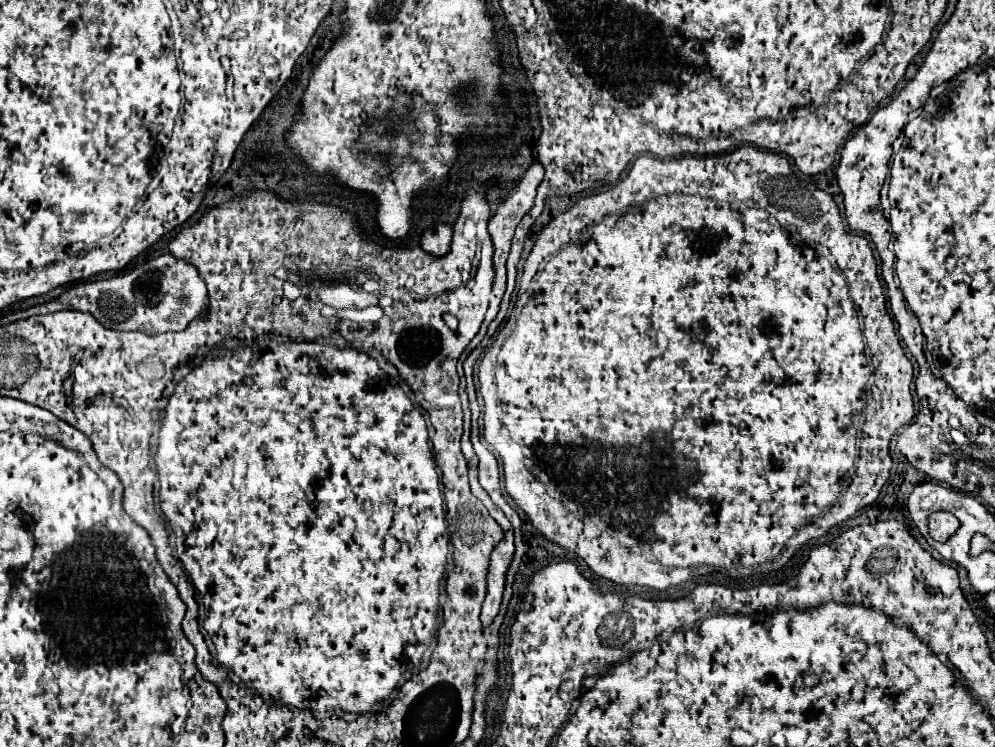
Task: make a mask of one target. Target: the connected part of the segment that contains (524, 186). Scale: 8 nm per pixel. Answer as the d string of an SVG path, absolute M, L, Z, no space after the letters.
M534 159L534 161L532 161L532 165L524 171L522 179L520 179L518 183L514 183L514 185L512 185L512 189L508 191L508 195L500 201L498 211L490 217L488 231L490 231L490 235L492 235L494 249L496 249L496 255L494 255L496 283L494 283L492 297L490 297L490 309L486 311L486 317L484 317L484 321L482 321L482 327L480 327L478 335L476 335L476 337L470 341L470 345L466 347L466 353L470 353L472 349L476 349L476 347L478 347L478 343L480 343L480 341L482 341L482 337L486 335L486 327L490 325L490 321L496 317L496 313L498 313L498 309L500 309L500 301L502 301L502 295L504 295L504 289L506 289L506 259L508 259L508 253L510 253L510 241L512 241L512 237L514 237L514 229L516 229L516 225L520 223L520 219L522 219L522 217L524 217L524 215L532 209L532 205L534 205L534 197L536 197L536 189L538 189L538 185L542 183L542 177L544 177L544 167L542 167L542 163L540 163L538 159Z

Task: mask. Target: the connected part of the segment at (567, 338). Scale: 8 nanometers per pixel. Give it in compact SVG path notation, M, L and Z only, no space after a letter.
M750 145L738 147L738 149L730 151L730 153L716 155L716 157L680 157L680 159L662 161L662 159L656 159L656 157L650 157L650 155L642 155L642 157L638 157L634 161L634 165L628 171L628 175L620 183L616 183L612 189L608 189L606 193L596 193L596 195L582 197L568 211L564 211L562 215L554 217L542 229L542 233L538 235L538 239L536 239L536 243L534 243L534 247L530 251L530 255L526 257L524 273L522 273L522 281L520 281L520 289L518 289L516 307L512 309L504 329L498 333L494 345L482 357L478 377L480 377L480 393L482 393L482 399L484 399L484 431L482 431L482 435L484 435L486 443L502 459L506 493L528 515L532 525L548 541L558 543L560 547L564 547L568 551L574 551L578 557L582 557L590 565L590 569L594 573L614 581L616 585L641 585L659 591L671 586L677 586L696 575L701 575L701 567L724 569L726 567L724 561L744 561L746 569L750 569L754 565L762 565L766 561L772 561L772 569L758 569L758 573L778 571L780 567L784 567L793 557L794 551L800 549L806 541L824 535L834 525L838 525L838 523L847 520L848 517L852 517L858 509L862 509L866 505L872 505L877 500L882 485L888 481L890 467L892 467L892 459L890 459L890 453L888 453L888 443L892 439L890 435L894 435L898 427L908 425L912 421L912 417L914 417L914 401L912 401L910 393L913 366L910 363L910 359L904 355L904 349L902 349L902 345L898 341L898 335L894 331L892 317L886 311L886 299L884 299L882 285L880 285L878 275L876 275L876 259L872 255L872 249L870 249L866 237L854 233L848 227L846 219L840 215L840 209L834 203L832 195L822 191L822 189L818 189L812 181L796 175L790 169L790 163L788 163L788 159L784 155L760 151L760 149L750 147Z

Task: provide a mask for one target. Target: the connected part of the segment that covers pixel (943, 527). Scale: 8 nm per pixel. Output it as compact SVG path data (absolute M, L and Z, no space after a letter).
M936 511L928 517L928 529L930 529L930 537L946 543L954 531L960 527L960 521L954 517L954 513L950 511Z

